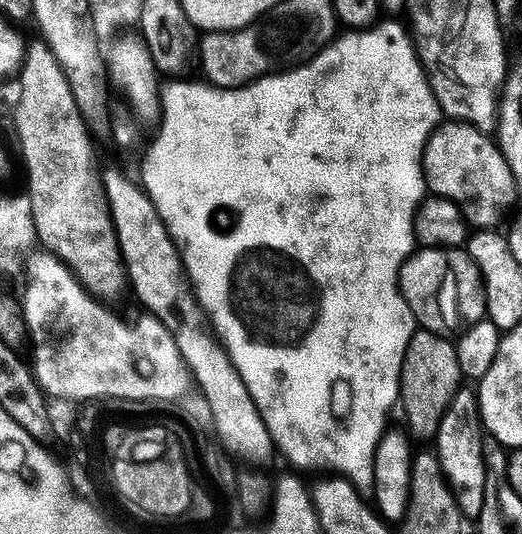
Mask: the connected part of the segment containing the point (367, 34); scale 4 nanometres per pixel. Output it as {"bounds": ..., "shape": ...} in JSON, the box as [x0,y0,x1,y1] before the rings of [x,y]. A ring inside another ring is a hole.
{"bounds":[140,20,440,495],"shape":[[[379,20],[377,23],[362,29],[342,31],[346,33],[339,32],[337,36],[327,41],[309,61],[303,61],[300,65],[283,69],[277,73],[267,73],[266,76],[250,82],[249,85],[239,85],[236,89],[219,89],[218,86],[209,83],[197,85],[194,81],[178,81],[182,79],[167,80],[170,82],[167,85],[165,82],[160,89],[158,134],[155,135],[154,142],[150,145],[150,151],[146,155],[146,162],[142,165],[142,177],[140,176],[140,184],[146,190],[146,194],[154,200],[156,211],[160,215],[160,219],[165,223],[170,237],[173,241],[177,237],[182,237],[184,245],[190,245],[190,263],[192,261],[206,261],[206,267],[230,267],[230,271],[214,271],[214,273],[230,273],[230,277],[226,277],[226,289],[222,289],[222,295],[226,295],[226,299],[206,299],[202,307],[208,307],[208,311],[212,311],[212,316],[210,317],[234,317],[234,321],[238,321],[238,325],[242,325],[242,333],[236,333],[232,339],[228,339],[228,343],[225,345],[226,351],[232,351],[231,357],[238,357],[235,365],[246,365],[246,378],[244,379],[248,379],[248,383],[254,381],[253,400],[262,397],[262,403],[264,401],[282,401],[282,405],[262,405],[258,409],[261,416],[265,415],[265,413],[270,413],[270,421],[266,424],[268,431],[271,432],[274,429],[278,429],[278,437],[286,437],[286,450],[283,451],[281,456],[285,460],[290,460],[294,465],[327,465],[330,468],[327,470],[333,471],[338,475],[345,475],[353,483],[355,489],[363,495],[370,495],[374,492],[374,452],[378,447],[378,441],[381,440],[382,434],[388,428],[386,416],[389,415],[390,408],[393,405],[395,408],[396,402],[399,400],[398,380],[400,379],[400,371],[404,363],[404,351],[408,347],[408,339],[412,339],[416,328],[412,311],[408,307],[401,290],[398,289],[398,272],[402,264],[407,261],[411,253],[415,252],[416,249],[414,213],[428,193],[426,180],[422,177],[422,152],[431,133],[440,124],[438,100],[434,98],[434,92],[426,78],[426,71],[422,67],[422,60],[418,58],[415,38],[412,36],[411,30],[405,24],[402,26],[398,21],[381,21]]]}

